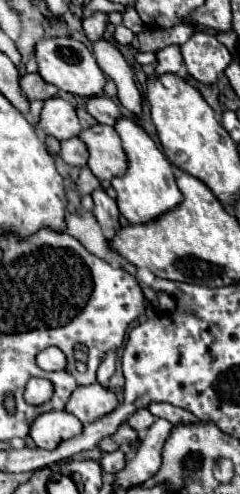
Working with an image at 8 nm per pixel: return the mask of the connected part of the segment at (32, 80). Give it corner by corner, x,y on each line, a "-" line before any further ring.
24,74
20,78
20,90
26,96
26,100
48,100
58,94
58,88
52,84
46,84
38,74

